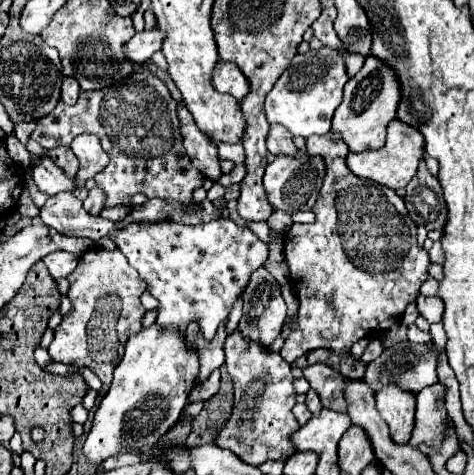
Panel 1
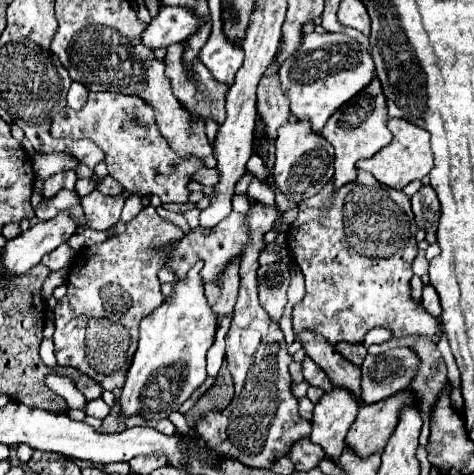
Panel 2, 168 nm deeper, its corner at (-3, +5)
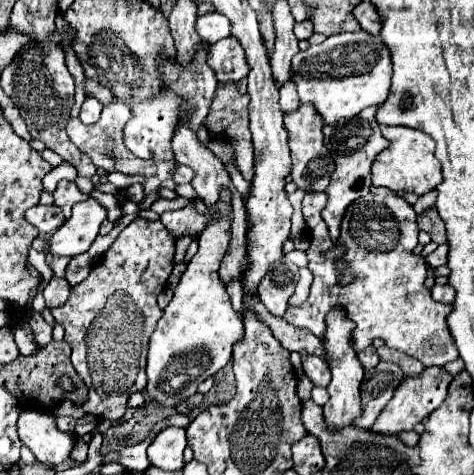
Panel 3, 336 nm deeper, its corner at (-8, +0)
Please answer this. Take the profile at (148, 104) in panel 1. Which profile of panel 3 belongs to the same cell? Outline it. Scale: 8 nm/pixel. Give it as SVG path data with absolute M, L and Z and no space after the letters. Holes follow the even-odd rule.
M116 103L116 105L104 107L102 117L96 125L84 125L80 119L70 119L66 131L68 131L70 141L82 153L86 153L96 167L102 167L106 171L120 171L124 175L144 175L146 177L146 181L144 181L146 199L140 203L140 209L148 209L158 199L156 191L158 191L160 183L164 179L172 177L172 171L176 169L176 163L174 161L156 161L156 163L152 163L152 161L144 161L144 159L134 157L134 153L130 153L128 147L124 145L124 137L122 137L122 129L128 123L128 119L130 119L130 107L124 105L124 103Z

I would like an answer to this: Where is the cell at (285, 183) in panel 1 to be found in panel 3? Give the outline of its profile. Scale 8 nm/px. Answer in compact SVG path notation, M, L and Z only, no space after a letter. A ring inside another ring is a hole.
M300 105L296 111L284 115L284 129L288 131L288 147L292 153L292 181L298 185L298 189L312 193L312 191L324 191L328 187L334 161L328 155L324 141L322 141L322 127L324 121L320 121L320 115L316 115L316 109L312 105Z

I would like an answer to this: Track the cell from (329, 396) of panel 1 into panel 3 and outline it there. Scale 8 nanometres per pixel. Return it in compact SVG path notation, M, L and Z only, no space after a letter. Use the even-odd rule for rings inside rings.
M306 355L302 367L304 367L304 373L308 375L308 379L314 385L320 385L320 387L328 385L328 381L330 381L330 369L324 363L324 359L320 359L316 355Z

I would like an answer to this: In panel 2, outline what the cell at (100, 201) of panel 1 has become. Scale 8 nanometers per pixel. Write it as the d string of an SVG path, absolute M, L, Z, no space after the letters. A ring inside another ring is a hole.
M105 176L97 182L97 190L103 190L103 194L121 194L123 186L117 184L111 176Z

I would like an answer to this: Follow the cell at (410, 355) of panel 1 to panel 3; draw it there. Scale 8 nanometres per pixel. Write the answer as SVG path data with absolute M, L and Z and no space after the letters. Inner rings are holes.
M380 361L374 369L366 371L362 381L362 415L352 425L358 429L370 429L402 379L402 369L388 361Z

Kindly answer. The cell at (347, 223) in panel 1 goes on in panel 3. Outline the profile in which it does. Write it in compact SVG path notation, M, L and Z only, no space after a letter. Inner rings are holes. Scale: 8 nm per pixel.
M372 187L366 197L358 199L348 207L338 241L348 249L342 259L348 261L348 271L354 271L356 281L344 287L336 283L338 275L344 271L336 269L336 261L322 257L322 251L334 247L320 217L324 205L324 193L308 193L302 201L302 213L310 233L308 239L312 243L312 247L306 251L310 259L308 269L312 271L314 281L310 285L308 299L300 307L290 307L284 313L284 319L296 327L308 329L316 337L324 337L324 317L328 315L328 309L332 309L332 305L342 305L348 313L348 319L356 323L356 351L362 351L364 347L372 345L374 339L384 339L388 347L416 357L426 367L444 367L446 363L458 359L456 343L452 341L446 323L452 305L434 301L430 289L426 289L424 281L420 281L422 271L426 271L426 263L422 257L412 253L412 249L418 245L416 211L412 209L412 205L390 189Z

